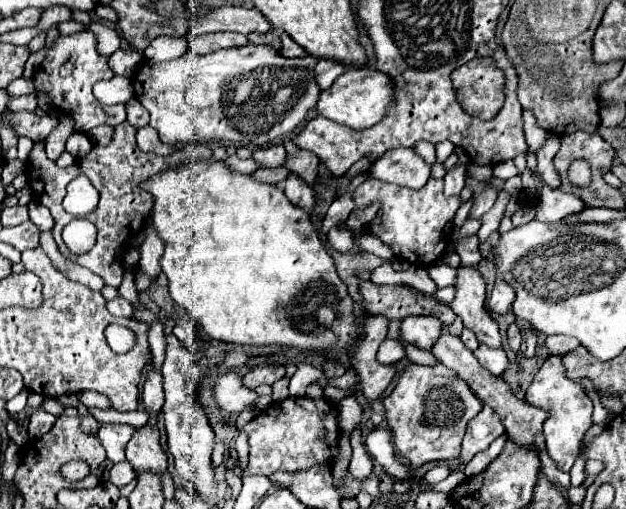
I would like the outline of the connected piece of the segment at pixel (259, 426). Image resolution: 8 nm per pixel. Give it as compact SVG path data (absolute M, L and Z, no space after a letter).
M288 397L272 403L244 426L250 445L248 466L241 478L250 475L272 475L274 471L302 471L322 461L332 461L338 455L338 409L326 399Z

